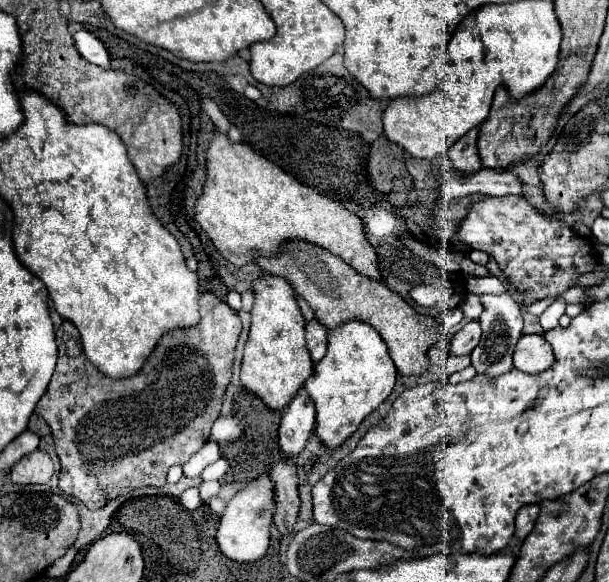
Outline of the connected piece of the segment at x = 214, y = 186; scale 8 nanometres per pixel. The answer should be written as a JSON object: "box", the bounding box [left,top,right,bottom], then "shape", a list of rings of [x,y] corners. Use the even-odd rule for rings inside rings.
{"box":[194,132,380,278],"shape":[[[222,132],[212,134],[206,150],[206,184],[204,184],[204,192],[198,196],[194,204],[194,220],[214,242],[216,250],[234,266],[244,266],[246,262],[252,262],[254,256],[250,256],[250,252],[270,256],[280,242],[290,238],[302,238],[340,256],[346,264],[350,264],[360,274],[366,274],[368,278],[380,278],[376,270],[376,252],[368,244],[362,222],[356,214],[346,210],[338,200],[330,200],[328,196],[316,192],[314,188],[298,182],[292,174],[284,172],[280,166],[266,160],[264,156],[256,154],[250,146],[242,142],[238,144],[232,142]]]}

